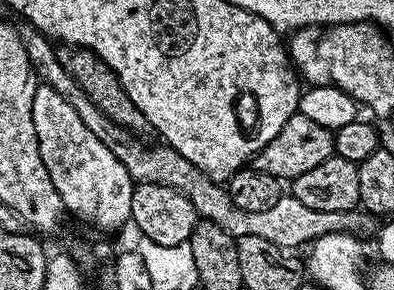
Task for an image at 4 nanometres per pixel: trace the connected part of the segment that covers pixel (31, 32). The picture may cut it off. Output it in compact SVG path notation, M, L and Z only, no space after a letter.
M27 23L21 24L17 30L23 45L26 47L28 62L31 63L37 78L43 84L58 91L70 103L74 111L77 111L78 117L82 119L86 129L93 132L102 143L106 144L106 147L113 151L115 157L126 167L126 171L132 177L133 182L137 184L152 182L162 186L174 187L190 199L197 214L203 220L212 221L232 237L256 235L258 238L266 239L267 242L272 242L281 249L289 251L298 249L300 245L301 247L305 246L326 234L365 235L364 233L372 231L374 233L377 230L377 218L363 209L348 210L346 212L316 211L299 202L291 193L284 193L274 206L262 211L252 212L238 208L233 204L229 190L223 184L209 179L200 168L194 167L188 159L183 158L171 146L163 143L155 143L156 145L149 146L142 141L144 139L141 136L114 123L106 116L82 91L82 87L78 86L73 76L62 67L57 48L43 33L38 32L36 28Z

